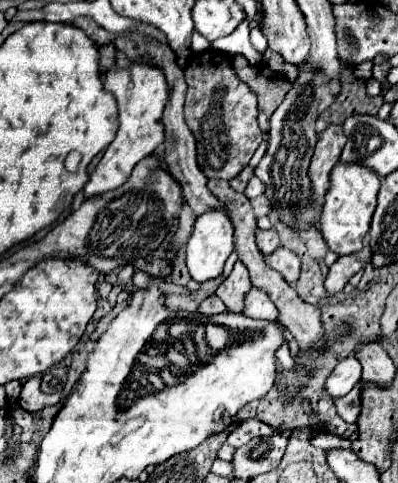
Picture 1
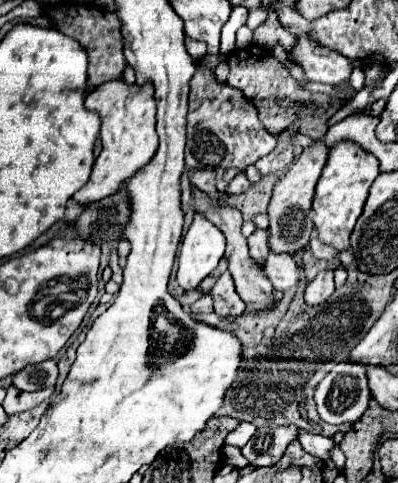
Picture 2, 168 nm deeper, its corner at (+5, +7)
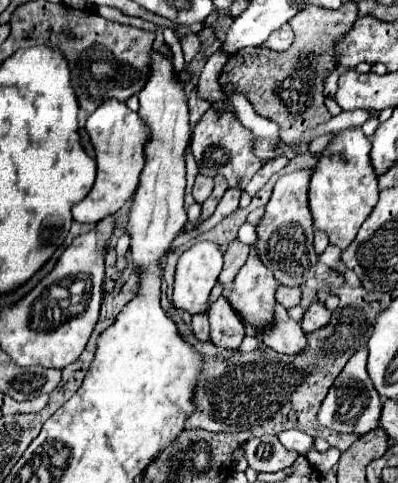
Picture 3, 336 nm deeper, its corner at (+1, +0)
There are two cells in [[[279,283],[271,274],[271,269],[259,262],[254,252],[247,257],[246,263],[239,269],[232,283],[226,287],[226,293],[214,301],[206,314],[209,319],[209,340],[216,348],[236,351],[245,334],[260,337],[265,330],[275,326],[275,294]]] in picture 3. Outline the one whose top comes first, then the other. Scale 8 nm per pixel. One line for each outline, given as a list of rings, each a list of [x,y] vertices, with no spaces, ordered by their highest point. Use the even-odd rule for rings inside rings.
[[[254,252],[247,257],[246,263],[239,269],[232,283],[226,287],[225,298],[230,302],[231,310],[239,315],[245,326],[245,334],[260,337],[265,330],[275,326],[275,294],[279,283],[271,274],[271,269],[259,262],[258,255]]]
[[[225,294],[214,301],[206,313],[209,319],[209,340],[216,348],[236,351],[245,336],[245,326],[235,311],[231,310]]]

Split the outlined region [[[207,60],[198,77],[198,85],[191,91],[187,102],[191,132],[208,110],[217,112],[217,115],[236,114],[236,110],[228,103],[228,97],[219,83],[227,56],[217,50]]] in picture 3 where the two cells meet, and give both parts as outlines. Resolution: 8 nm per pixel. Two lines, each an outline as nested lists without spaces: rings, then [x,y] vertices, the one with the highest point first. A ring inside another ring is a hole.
[[[217,50],[207,59],[196,89],[197,97],[210,103],[210,110],[221,114],[236,114],[233,106],[228,103],[228,97],[219,83],[220,73],[226,64],[227,56]]]
[[[195,86],[195,88],[191,91],[187,102],[191,132],[193,132],[195,125],[200,121],[203,114],[206,113],[206,111],[210,110],[210,103],[208,103],[208,101],[204,101],[204,99],[202,100],[199,97],[197,97],[197,88],[198,87]]]

